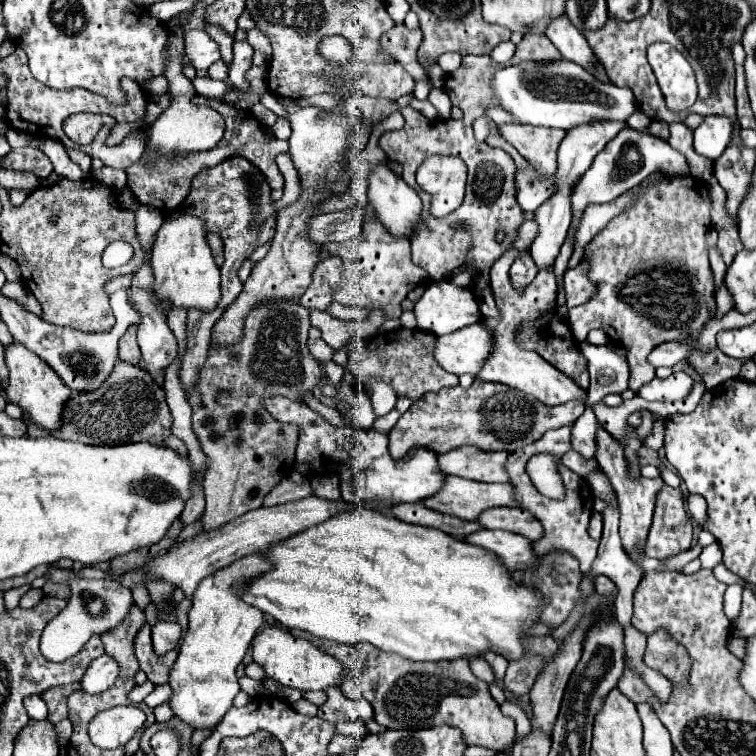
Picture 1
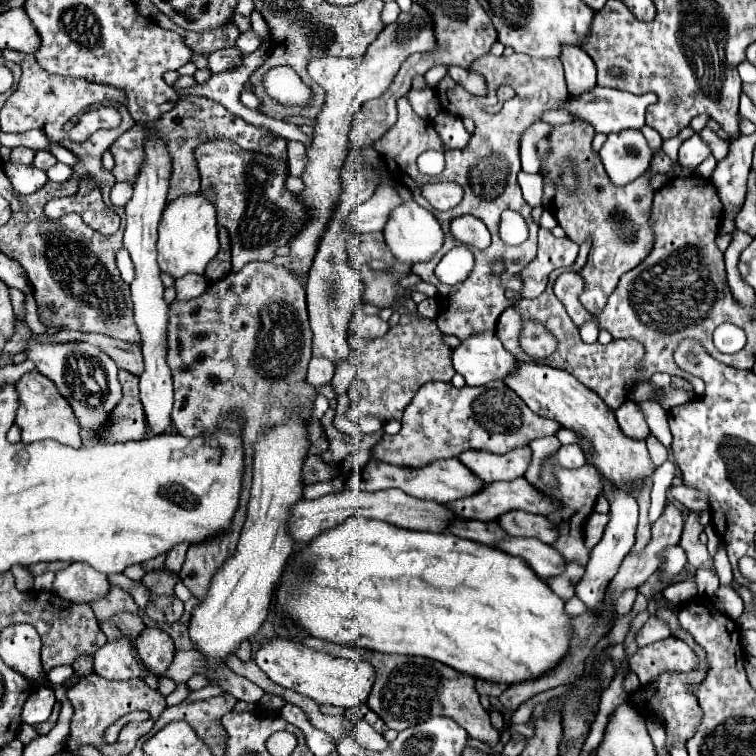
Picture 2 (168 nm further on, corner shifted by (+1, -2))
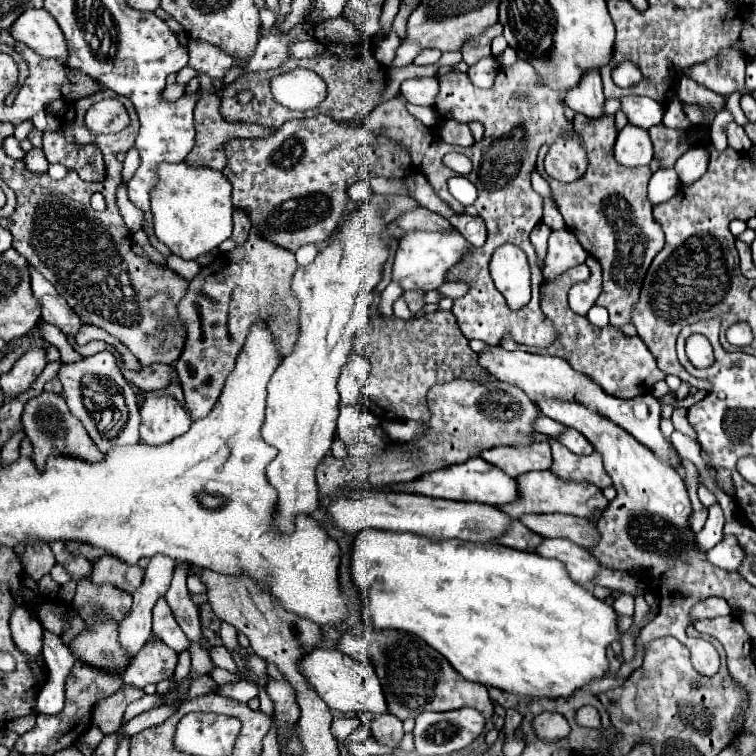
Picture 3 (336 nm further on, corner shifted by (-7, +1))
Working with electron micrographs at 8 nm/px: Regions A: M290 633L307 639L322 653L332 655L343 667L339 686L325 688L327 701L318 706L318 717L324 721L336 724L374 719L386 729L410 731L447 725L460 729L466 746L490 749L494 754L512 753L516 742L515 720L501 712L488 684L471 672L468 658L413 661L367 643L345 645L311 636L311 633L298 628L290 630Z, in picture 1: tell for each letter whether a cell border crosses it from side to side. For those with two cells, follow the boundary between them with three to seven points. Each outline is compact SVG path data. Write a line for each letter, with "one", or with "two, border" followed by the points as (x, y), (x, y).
A: two, border (339, 687), (351, 700), (360, 696), (363, 697), (372, 709), (372, 718)

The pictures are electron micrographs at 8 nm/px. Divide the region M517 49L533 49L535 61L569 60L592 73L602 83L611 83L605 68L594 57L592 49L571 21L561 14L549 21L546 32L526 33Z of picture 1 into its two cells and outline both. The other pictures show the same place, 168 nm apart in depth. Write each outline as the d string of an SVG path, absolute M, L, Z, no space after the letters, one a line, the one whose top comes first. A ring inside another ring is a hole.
M565 14L551 19L544 34L552 42L552 45L555 45L556 49L560 51L563 60L580 65L582 69L592 73L602 83L611 83L605 68L594 57L584 34L571 24Z
M526 33L517 49L533 49L535 61L556 61L562 59L561 53L544 33Z

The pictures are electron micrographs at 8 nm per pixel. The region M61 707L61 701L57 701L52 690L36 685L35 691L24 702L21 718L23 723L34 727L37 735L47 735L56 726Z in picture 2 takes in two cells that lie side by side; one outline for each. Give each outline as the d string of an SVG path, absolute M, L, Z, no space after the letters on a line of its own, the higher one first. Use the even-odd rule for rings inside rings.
M36 685L35 691L24 702L21 711L23 723L27 723L30 726L44 723L52 714L52 708L54 708L55 703L57 703L57 699L52 690Z
M57 701L57 703L54 705L54 708L52 708L52 714L50 714L48 720L44 721L44 723L33 725L37 735L47 735L51 730L53 730L53 727L56 726L56 723L58 722L59 713L61 713L61 707L61 701Z

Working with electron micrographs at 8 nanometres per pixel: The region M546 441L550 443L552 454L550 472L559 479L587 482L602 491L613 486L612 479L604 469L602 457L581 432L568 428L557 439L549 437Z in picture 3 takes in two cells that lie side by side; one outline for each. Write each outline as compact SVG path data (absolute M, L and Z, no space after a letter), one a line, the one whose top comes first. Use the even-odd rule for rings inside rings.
M568 428L567 432L564 432L561 436L557 436L557 440L564 444L574 455L585 456L595 452L589 440L586 440L581 432L572 428Z
M546 438L550 443L552 464L550 472L559 479L572 482L587 482L600 490L612 485L612 479L604 469L602 457L592 452L590 455L578 456L554 438Z

